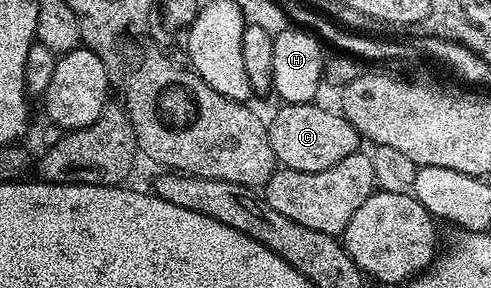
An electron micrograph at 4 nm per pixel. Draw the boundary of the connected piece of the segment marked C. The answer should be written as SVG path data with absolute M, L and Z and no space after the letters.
M311 103L308 105L287 105L283 104L282 109L278 109L274 113L274 118L269 118L268 128L270 131L270 146L274 152L274 160L283 169L295 169L296 171L328 171L328 167L332 167L336 163L340 163L340 159L344 159L348 155L359 152L360 138L357 131L352 127L352 123L348 123L348 119L342 116L341 112L325 109L319 103Z

